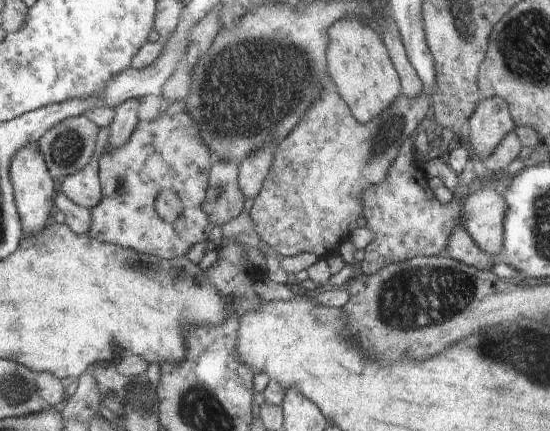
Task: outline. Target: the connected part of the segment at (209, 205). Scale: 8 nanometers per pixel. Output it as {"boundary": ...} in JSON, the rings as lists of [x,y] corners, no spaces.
{"boundary":[[[215,160],[213,171],[206,189],[202,210],[210,217],[219,230],[230,219],[244,211],[246,197],[238,184],[237,160]]]}

